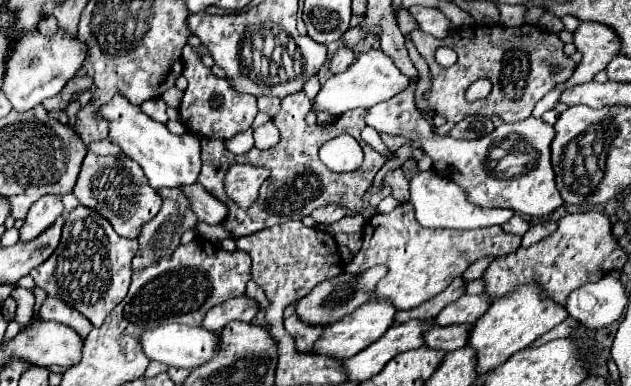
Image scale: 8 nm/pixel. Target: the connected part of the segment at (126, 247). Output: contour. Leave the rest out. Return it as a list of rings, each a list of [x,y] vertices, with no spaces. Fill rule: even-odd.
[[[79,205],[73,213],[69,213],[65,221],[63,237],[55,253],[29,275],[33,277],[37,287],[47,291],[49,297],[59,297],[61,301],[83,313],[93,323],[93,327],[99,327],[113,311],[113,307],[127,295],[133,273],[131,261],[135,253],[137,241],[121,239],[105,217]]]

